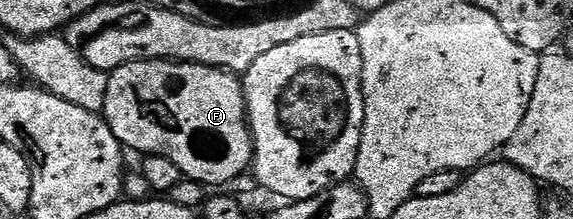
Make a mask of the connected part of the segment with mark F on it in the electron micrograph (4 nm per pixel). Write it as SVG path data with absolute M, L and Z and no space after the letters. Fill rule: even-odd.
M128 62L109 74L103 117L122 147L129 149L130 146L141 156L167 156L188 181L200 182L205 188L233 182L253 165L253 135L249 133L245 112L245 88L242 79L228 70L198 62Z

